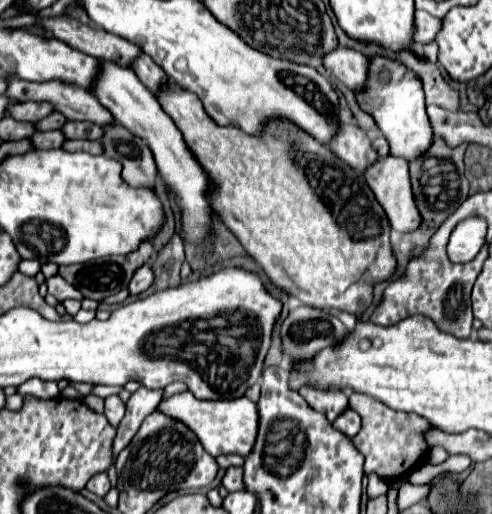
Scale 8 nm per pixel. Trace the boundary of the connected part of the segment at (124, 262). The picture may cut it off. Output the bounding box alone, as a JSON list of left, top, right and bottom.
[59,242,153,300]

